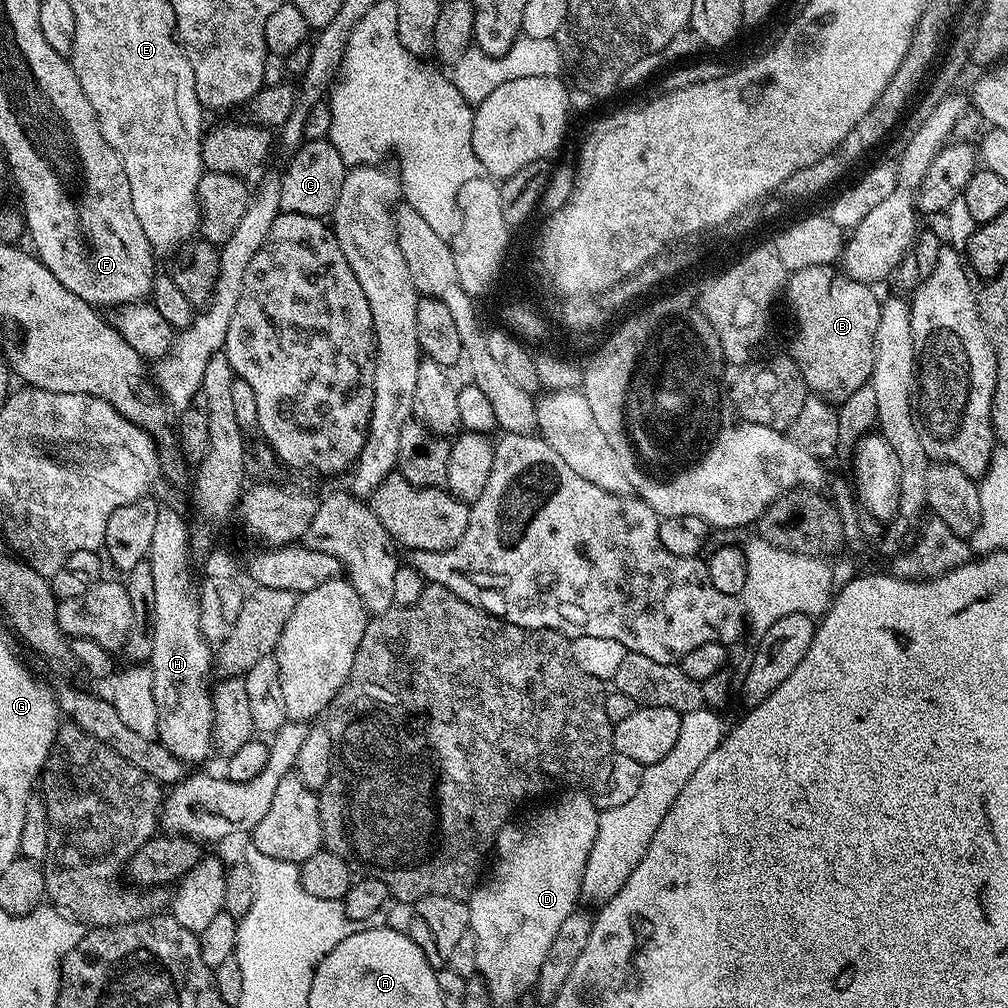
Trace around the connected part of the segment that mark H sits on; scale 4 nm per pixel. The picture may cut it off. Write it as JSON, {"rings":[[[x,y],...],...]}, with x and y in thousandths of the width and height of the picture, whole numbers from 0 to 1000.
{"rings":[[[166,502],[160,503],[157,510],[157,518],[153,521],[153,535],[149,538],[149,546],[147,547],[146,558],[149,566],[153,572],[153,645],[151,646],[151,654],[149,662],[153,669],[153,696],[157,699],[157,733],[161,740],[165,740],[165,744],[169,744],[169,748],[173,748],[173,752],[177,752],[185,760],[190,758],[198,758],[207,749],[211,749],[210,741],[210,721],[212,720],[212,708],[210,707],[210,683],[206,679],[206,670],[212,667],[212,643],[202,634],[200,629],[200,621],[198,620],[198,584],[195,575],[192,575],[190,569],[190,555],[192,549],[188,539],[188,520],[183,517],[177,509]]]}

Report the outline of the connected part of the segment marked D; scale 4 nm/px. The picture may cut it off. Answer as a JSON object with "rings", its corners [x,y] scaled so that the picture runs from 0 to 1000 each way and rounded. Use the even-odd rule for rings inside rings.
{"rings":[[[563,784],[549,794],[552,795],[530,807],[521,817],[501,817],[492,832],[488,866],[486,861],[482,871],[477,872],[462,893],[466,903],[466,923],[474,935],[472,962],[484,976],[488,995],[492,998],[504,996],[519,984],[527,985],[531,981],[538,954],[542,954],[542,946],[546,946],[546,938],[550,938],[558,915],[572,904],[571,893],[576,892],[581,851],[585,851],[585,839],[589,839],[589,831],[593,831],[595,806],[582,785]]]}

